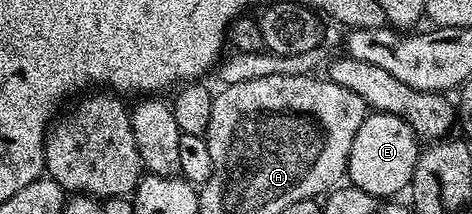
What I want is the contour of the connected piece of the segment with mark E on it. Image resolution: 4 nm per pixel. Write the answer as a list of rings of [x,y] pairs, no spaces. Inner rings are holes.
[[[373,111],[368,115],[361,119],[354,134],[346,176],[353,188],[366,190],[366,194],[377,198],[392,198],[395,192],[403,188],[405,191],[412,183],[418,155],[418,137],[406,121],[394,114]]]

